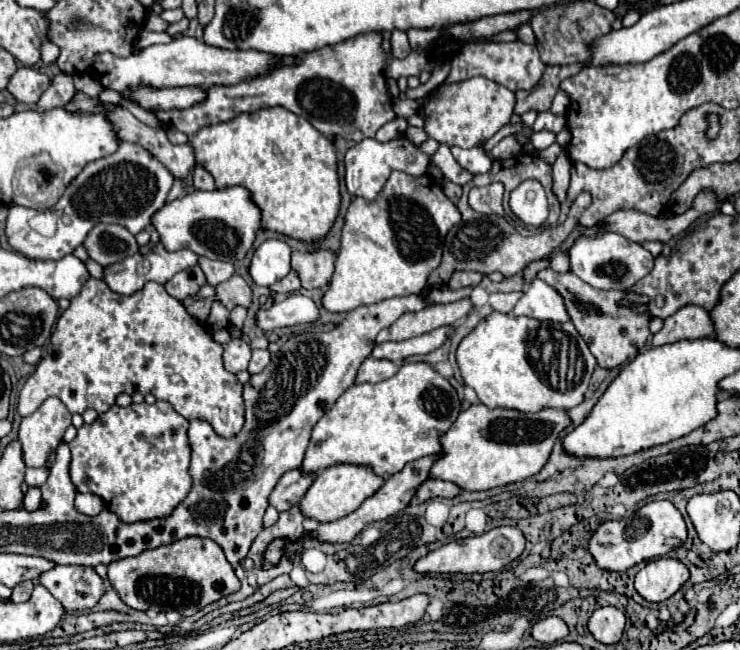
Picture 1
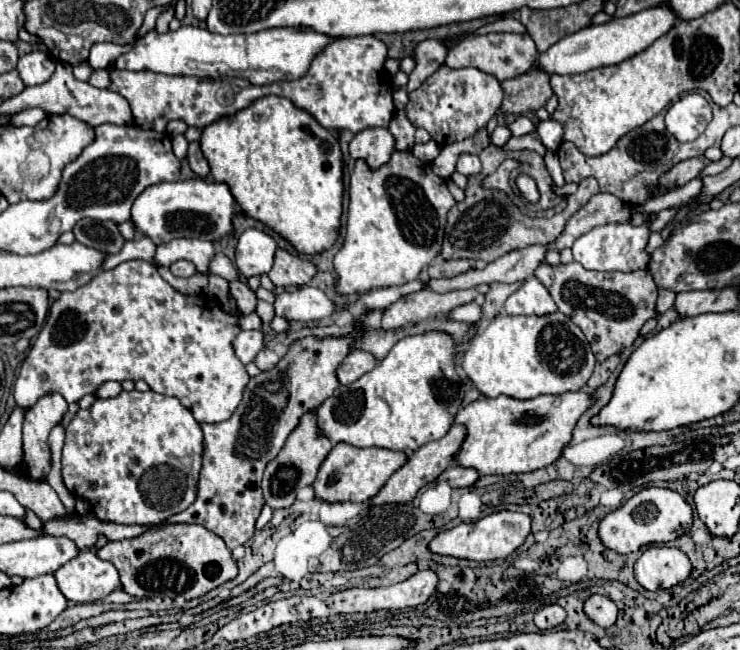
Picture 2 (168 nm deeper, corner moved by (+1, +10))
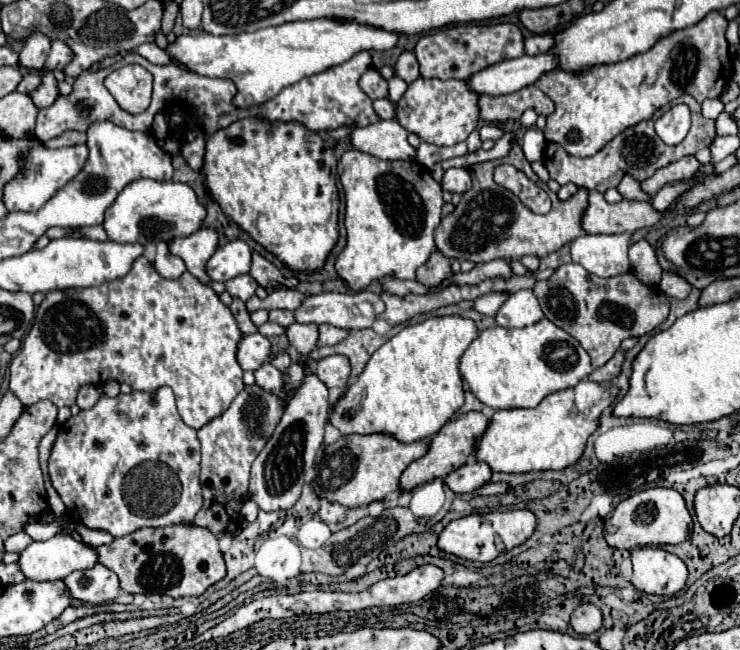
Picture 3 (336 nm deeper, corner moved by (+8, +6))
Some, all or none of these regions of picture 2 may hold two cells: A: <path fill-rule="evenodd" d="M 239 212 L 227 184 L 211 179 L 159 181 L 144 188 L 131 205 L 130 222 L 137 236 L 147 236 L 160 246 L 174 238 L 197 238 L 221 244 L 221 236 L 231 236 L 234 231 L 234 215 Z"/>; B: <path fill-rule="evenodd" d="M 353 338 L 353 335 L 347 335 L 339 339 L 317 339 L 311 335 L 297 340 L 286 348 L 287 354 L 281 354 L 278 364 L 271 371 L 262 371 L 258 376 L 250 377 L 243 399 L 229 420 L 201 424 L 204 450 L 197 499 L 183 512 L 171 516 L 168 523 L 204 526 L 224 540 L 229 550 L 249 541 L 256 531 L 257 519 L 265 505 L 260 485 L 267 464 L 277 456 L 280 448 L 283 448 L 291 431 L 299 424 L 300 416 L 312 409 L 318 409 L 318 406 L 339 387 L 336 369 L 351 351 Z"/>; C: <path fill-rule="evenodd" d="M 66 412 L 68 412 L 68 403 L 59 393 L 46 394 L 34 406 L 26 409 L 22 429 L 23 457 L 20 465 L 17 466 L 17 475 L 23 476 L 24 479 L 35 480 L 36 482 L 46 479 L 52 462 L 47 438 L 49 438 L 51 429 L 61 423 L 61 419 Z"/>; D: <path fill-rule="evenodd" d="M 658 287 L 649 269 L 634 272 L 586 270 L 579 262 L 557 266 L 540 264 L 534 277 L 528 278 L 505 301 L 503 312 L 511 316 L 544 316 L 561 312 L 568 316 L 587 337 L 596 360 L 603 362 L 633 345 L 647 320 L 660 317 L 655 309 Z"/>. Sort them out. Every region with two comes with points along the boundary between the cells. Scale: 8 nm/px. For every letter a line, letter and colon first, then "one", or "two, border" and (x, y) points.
A: one
B: one
C: one
D: two, border (533, 277), (547, 290), (557, 310)

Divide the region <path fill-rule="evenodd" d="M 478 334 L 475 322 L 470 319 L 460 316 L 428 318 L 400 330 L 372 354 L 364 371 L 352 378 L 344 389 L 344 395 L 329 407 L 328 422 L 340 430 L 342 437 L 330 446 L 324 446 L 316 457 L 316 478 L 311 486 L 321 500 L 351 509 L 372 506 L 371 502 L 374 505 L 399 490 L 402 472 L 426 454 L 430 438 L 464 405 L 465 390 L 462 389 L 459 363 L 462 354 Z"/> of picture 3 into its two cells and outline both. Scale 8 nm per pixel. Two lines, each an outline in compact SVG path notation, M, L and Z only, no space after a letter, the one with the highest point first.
M460 316L428 318L420 324L416 323L400 330L372 354L364 371L358 377L352 378L344 389L344 395L329 407L329 424L340 430L342 436L389 434L395 440L406 444L430 441L464 405L465 390L462 389L459 363L462 354L478 334L475 322Z
M349 434L340 437L337 442L324 446L315 460L316 478L313 490L323 501L342 504L348 508L372 506L378 500L390 496L399 490L402 472L414 460L418 460L428 451L427 441L399 442L389 434Z

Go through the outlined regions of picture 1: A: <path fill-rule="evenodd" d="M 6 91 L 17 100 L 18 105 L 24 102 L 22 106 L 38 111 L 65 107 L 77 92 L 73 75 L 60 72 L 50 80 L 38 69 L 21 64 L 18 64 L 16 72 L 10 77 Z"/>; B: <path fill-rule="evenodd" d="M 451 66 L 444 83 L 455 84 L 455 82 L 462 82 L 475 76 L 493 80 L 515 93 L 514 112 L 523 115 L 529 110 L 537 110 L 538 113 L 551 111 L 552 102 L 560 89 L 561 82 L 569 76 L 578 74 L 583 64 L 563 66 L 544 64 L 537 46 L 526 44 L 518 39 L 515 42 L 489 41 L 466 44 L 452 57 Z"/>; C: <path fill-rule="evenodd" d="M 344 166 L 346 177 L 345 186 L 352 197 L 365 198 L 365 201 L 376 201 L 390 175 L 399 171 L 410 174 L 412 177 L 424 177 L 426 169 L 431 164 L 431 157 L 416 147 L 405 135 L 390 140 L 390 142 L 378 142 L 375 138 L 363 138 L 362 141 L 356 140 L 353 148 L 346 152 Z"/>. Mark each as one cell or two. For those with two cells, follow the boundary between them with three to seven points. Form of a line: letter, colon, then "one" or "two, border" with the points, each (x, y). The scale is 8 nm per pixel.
A: two, border (51, 80), (39, 96), (34, 107)
B: two, border (547, 65), (536, 85), (528, 90), (518, 89), (514, 92)
C: one

